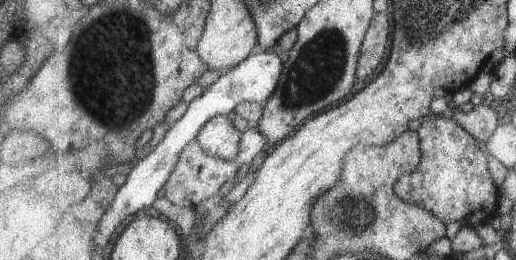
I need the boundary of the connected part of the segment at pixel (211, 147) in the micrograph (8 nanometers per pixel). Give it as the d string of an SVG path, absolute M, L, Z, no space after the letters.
M216 115L204 125L196 141L210 157L235 160L239 155L242 135L228 115Z

